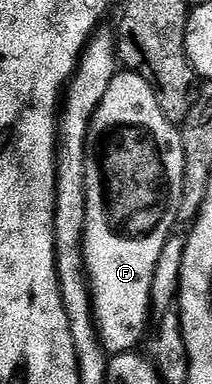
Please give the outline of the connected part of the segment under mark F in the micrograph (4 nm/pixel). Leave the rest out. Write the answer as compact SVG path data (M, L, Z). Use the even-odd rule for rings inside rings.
M120 72L109 84L109 92L105 92L105 100L97 108L97 112L91 121L91 131L87 137L87 175L85 176L85 192L87 193L87 231L83 237L83 251L87 257L87 280L91 284L91 299L95 305L95 323L99 329L99 335L103 340L103 347L108 355L129 354L140 349L143 337L147 334L147 325L153 322L151 308L151 289L153 288L153 272L157 272L157 260L161 256L161 248L169 240L171 231L176 229L180 221L181 200L183 199L183 181L185 180L185 148L183 147L183 135L176 123L170 122L161 112L161 104L157 104L155 87L142 73L126 74Z

